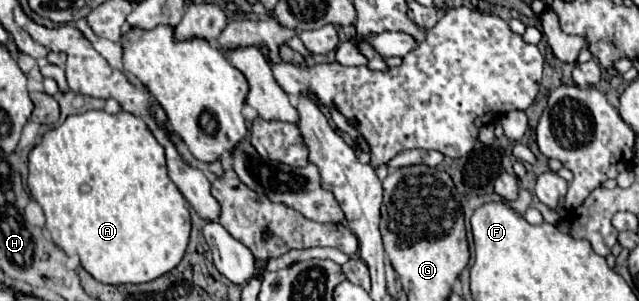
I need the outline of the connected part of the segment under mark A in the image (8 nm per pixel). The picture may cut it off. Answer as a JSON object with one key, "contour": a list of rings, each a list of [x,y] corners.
{"contour":[[[88,111],[82,115],[72,115],[68,117],[62,125],[46,131],[42,135],[42,141],[30,151],[28,157],[28,167],[30,167],[30,175],[28,175],[28,189],[32,193],[32,197],[40,203],[44,215],[46,215],[46,231],[50,233],[52,241],[64,249],[64,253],[76,253],[80,257],[82,267],[100,283],[106,285],[122,285],[122,283],[148,283],[154,281],[156,277],[162,277],[164,273],[172,271],[186,252],[190,237],[190,205],[183,197],[182,193],[176,189],[176,185],[172,183],[172,179],[168,177],[166,171],[166,159],[164,159],[164,149],[162,145],[154,139],[154,135],[150,133],[148,125],[144,123],[144,119],[132,115],[132,113],[118,113],[118,115],[108,115],[106,111]]]}

